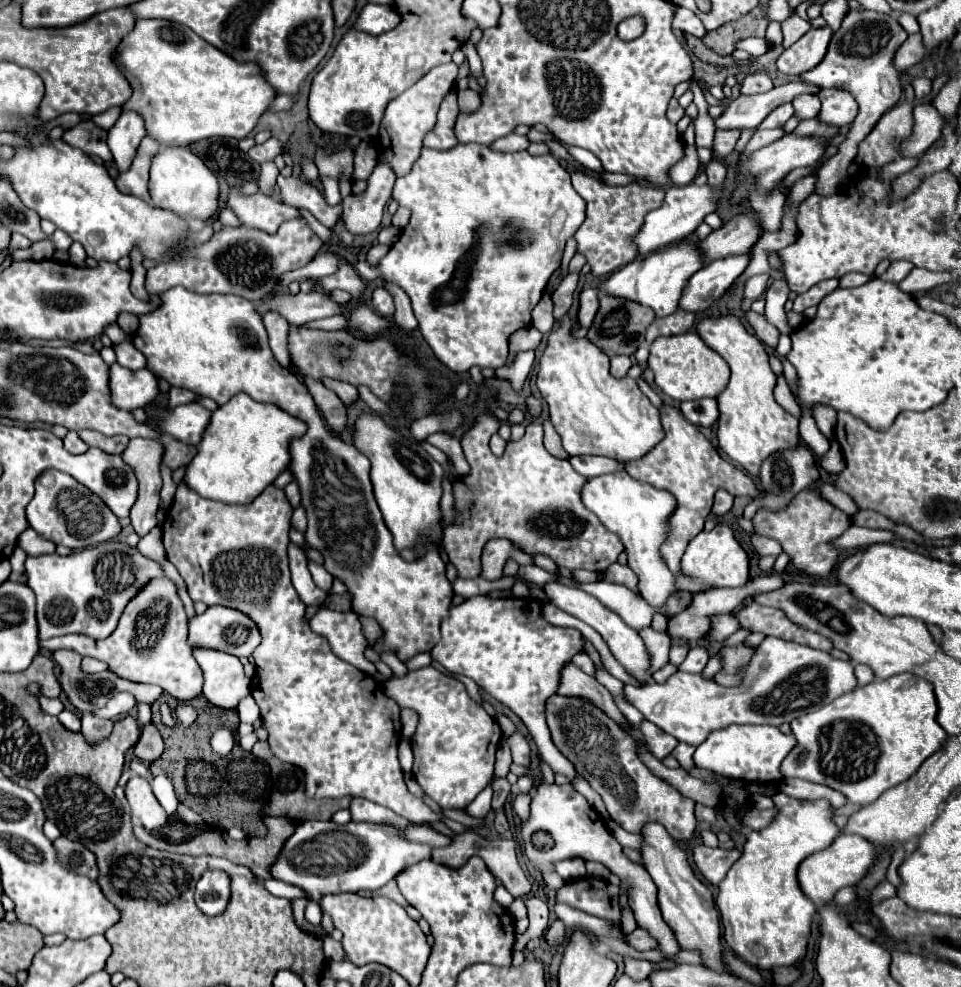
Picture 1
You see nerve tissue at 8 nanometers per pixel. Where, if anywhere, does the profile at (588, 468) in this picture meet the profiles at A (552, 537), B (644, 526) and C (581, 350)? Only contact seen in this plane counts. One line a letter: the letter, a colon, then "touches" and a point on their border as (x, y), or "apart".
A: touches (577, 470)
B: touches (606, 473)
C: touches (599, 455)

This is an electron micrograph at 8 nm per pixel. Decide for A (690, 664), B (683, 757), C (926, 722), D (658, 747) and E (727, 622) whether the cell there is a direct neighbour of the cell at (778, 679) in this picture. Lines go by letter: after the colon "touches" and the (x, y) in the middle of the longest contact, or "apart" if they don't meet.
A: touches (688, 671)
B: touches (688, 743)
C: touches (823, 705)
D: touches (662, 729)
E: apart

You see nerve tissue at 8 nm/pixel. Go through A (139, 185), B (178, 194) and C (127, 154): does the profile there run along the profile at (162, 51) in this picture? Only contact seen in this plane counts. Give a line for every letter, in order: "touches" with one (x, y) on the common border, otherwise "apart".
A: touches (154, 140)
B: touches (175, 146)
C: touches (140, 116)

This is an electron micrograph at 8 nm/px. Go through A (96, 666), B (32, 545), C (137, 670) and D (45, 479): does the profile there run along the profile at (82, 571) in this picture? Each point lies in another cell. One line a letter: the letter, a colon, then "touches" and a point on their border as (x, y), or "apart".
A: apart
B: touches (41, 554)
C: touches (117, 622)
D: touches (92, 546)

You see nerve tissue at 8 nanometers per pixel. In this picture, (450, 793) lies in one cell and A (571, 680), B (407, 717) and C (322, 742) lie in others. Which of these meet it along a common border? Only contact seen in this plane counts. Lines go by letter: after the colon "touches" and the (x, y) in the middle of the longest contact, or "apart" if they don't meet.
A: apart
B: touches (418, 719)
C: touches (390, 696)

